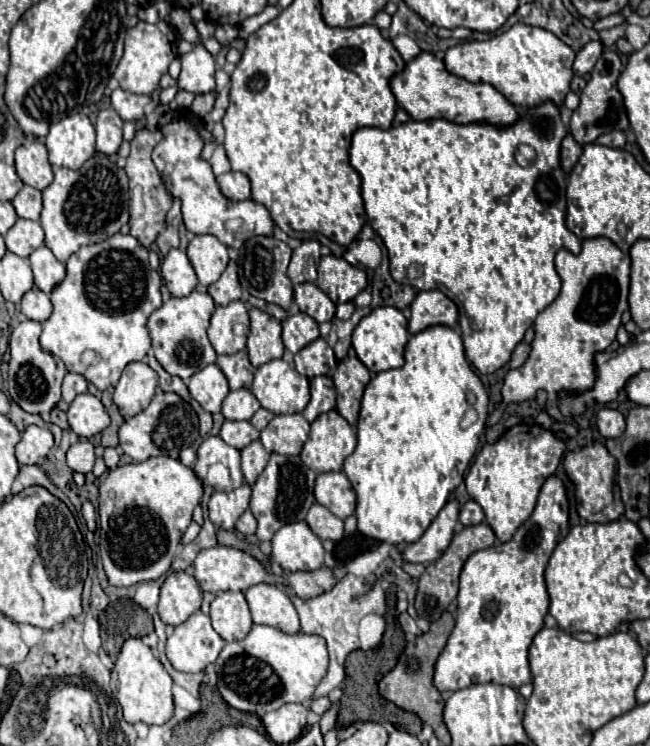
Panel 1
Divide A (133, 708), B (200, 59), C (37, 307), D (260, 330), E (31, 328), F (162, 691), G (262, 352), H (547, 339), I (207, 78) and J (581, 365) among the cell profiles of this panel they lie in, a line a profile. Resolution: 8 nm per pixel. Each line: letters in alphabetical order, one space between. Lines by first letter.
A F
B I
C
D G
E
H J

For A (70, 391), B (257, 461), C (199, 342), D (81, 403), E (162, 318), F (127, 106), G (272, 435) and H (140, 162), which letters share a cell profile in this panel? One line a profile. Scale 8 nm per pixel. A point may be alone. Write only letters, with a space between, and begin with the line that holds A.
A
B
C E
D
F
G
H

